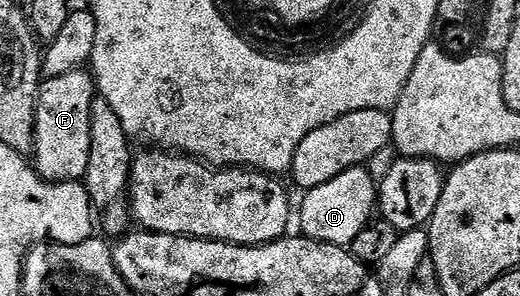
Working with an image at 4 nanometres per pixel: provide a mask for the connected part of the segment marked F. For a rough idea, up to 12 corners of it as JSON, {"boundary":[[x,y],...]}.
{"boundary":[[87,69],[44,78],[33,166],[50,183],[86,180]]}

